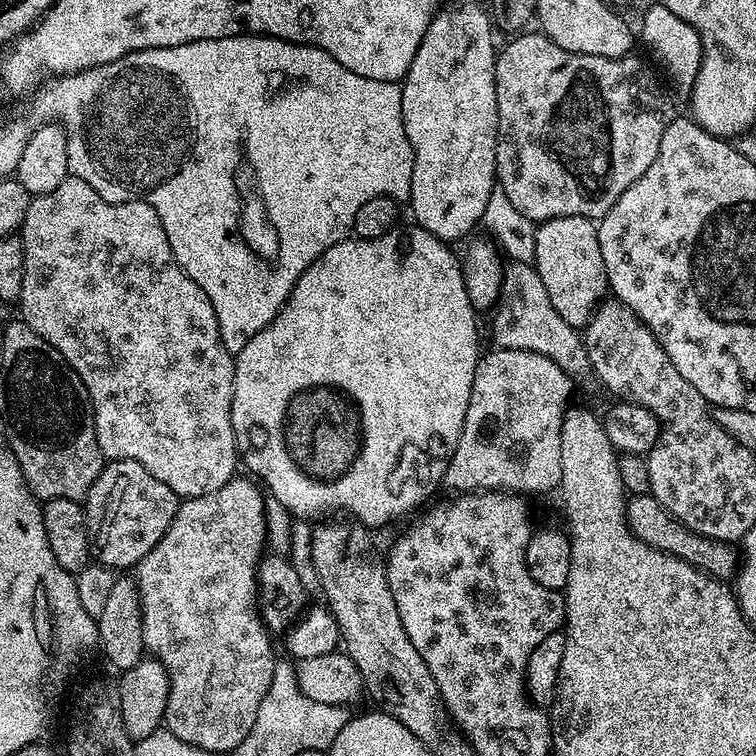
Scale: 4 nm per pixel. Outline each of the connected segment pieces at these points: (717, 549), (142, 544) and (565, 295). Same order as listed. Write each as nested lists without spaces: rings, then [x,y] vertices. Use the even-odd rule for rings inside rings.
[[[651,494],[631,497],[627,501],[627,505],[628,525],[639,540],[674,558],[682,558],[682,562],[690,562],[695,568],[702,570],[715,580],[728,582],[735,577],[738,571],[738,552],[733,545],[714,538],[706,538],[702,534],[694,534],[694,530],[682,526],[682,522],[678,522],[678,518],[669,514]]]
[[[110,460],[105,463],[103,470],[98,474],[94,486],[90,486],[88,495],[83,501],[86,522],[88,523],[88,551],[91,559],[97,564],[103,564],[105,568],[121,570],[120,568],[135,569],[140,559],[166,534],[170,522],[174,522],[174,514],[180,509],[181,497],[166,486],[166,482],[158,482],[146,466],[138,466],[138,462],[129,460]]]
[[[563,216],[537,223],[534,246],[534,267],[538,278],[542,278],[542,286],[546,286],[546,295],[554,310],[558,310],[560,317],[570,322],[570,326],[583,330],[610,292],[596,224],[581,216]]]

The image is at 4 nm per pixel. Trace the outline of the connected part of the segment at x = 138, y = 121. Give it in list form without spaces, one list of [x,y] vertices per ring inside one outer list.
[[[249,34],[247,36],[227,36],[226,38],[214,38],[213,40],[186,42],[182,46],[147,48],[141,52],[131,52],[114,62],[99,64],[97,68],[91,68],[85,72],[75,72],[69,76],[49,78],[37,87],[31,100],[33,99],[32,116],[36,119],[35,123],[37,125],[55,122],[64,129],[66,134],[66,158],[68,159],[68,171],[71,175],[82,178],[82,182],[94,186],[96,193],[106,202],[121,204],[127,200],[144,200],[158,214],[158,218],[162,222],[162,230],[166,230],[166,238],[170,242],[170,250],[174,254],[178,266],[182,266],[184,273],[190,278],[194,278],[194,282],[198,282],[198,286],[202,286],[206,298],[210,298],[210,306],[214,308],[214,314],[218,320],[220,341],[224,343],[228,352],[235,354],[242,350],[242,346],[246,346],[246,342],[250,342],[250,338],[254,338],[254,334],[258,334],[258,330],[265,328],[280,313],[302,273],[323,252],[330,250],[330,246],[334,246],[339,240],[345,239],[352,232],[354,214],[358,214],[358,210],[362,210],[362,206],[366,206],[366,202],[370,202],[370,198],[389,196],[391,200],[397,202],[407,201],[408,181],[412,178],[412,147],[406,138],[406,130],[402,122],[402,94],[400,90],[401,85],[397,81],[378,82],[374,78],[362,78],[362,74],[354,74],[350,70],[346,70],[346,66],[342,66],[342,62],[338,62],[333,56],[316,47],[315,44],[292,44],[288,40],[278,40],[275,36]]]

